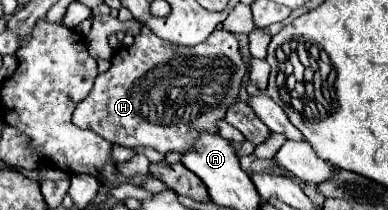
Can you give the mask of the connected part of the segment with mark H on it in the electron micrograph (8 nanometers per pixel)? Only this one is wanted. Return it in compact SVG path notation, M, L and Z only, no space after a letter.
M146 26L134 38L134 44L128 48L118 48L112 58L110 70L98 74L96 84L86 100L82 100L72 116L72 122L78 128L94 130L112 144L136 148L154 148L162 154L166 152L186 152L200 130L216 132L216 120L226 114L228 106L238 98L242 78L246 74L246 64L238 52L238 40L226 30L214 30L208 40L198 46L178 46L156 38Z

